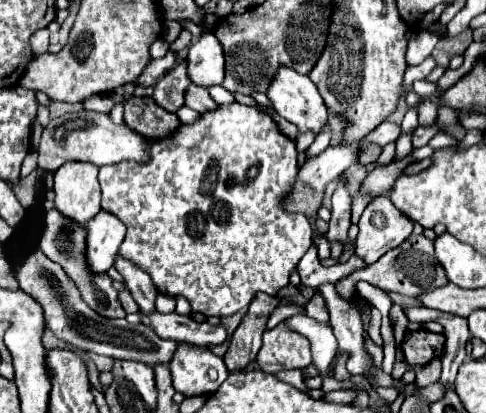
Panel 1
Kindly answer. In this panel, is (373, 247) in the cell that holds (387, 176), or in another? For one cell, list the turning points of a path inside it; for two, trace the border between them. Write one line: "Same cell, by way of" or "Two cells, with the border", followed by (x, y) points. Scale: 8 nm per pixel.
Two cells, with the border (358, 225), (358, 222), (360, 221), (360, 218), (362, 217), (362, 214), (364, 213), (366, 206), (368, 206), (368, 204), (374, 198), (386, 194)

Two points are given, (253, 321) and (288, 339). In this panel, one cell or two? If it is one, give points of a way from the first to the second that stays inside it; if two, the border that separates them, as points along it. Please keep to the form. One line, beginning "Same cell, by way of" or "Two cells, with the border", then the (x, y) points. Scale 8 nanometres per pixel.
Two cells, with the border (255, 360), (257, 353), (260, 351), (261, 345), (263, 344), (264, 332), (267, 330)

